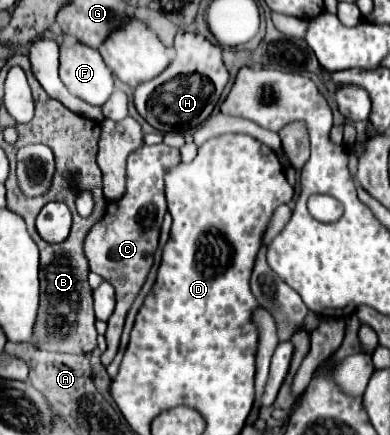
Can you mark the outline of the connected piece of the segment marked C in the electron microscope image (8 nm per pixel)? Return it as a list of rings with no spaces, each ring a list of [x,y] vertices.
[[[167,144],[157,146],[141,146],[135,150],[127,160],[127,192],[119,202],[109,202],[107,214],[99,224],[91,228],[85,240],[85,256],[89,260],[91,272],[103,276],[117,294],[115,312],[109,318],[107,328],[107,350],[101,356],[103,366],[109,366],[117,354],[121,330],[125,324],[125,316],[137,298],[145,278],[153,266],[153,252],[157,250],[159,230],[163,224],[163,216],[167,212],[165,192],[163,192],[163,178],[169,168],[181,162],[179,150]]]

